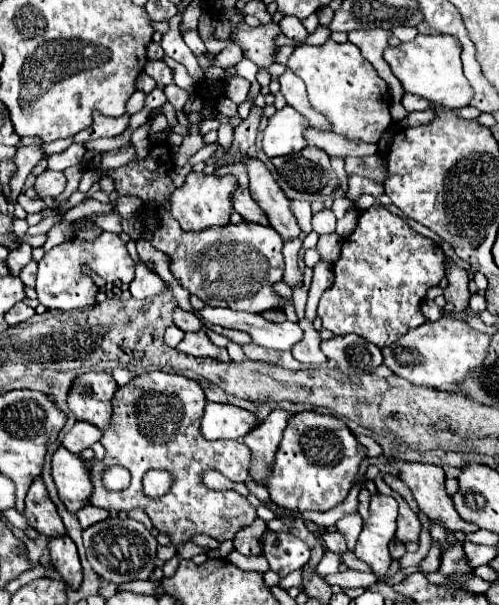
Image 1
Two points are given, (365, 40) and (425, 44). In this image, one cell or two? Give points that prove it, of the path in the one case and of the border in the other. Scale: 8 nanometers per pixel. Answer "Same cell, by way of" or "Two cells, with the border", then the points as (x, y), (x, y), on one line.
Two cells, with the border (388, 46), (383, 53), (383, 57), (389, 64), (393, 75), (399, 79), (406, 93)

